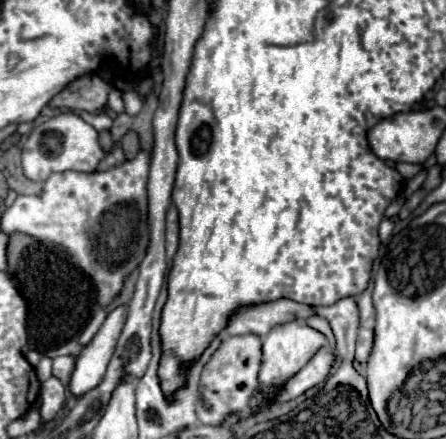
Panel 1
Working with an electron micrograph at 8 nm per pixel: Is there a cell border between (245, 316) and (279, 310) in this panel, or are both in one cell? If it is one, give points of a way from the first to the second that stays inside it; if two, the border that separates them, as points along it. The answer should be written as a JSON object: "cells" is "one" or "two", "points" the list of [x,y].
{"cells":"one","points":[[262,312]]}

